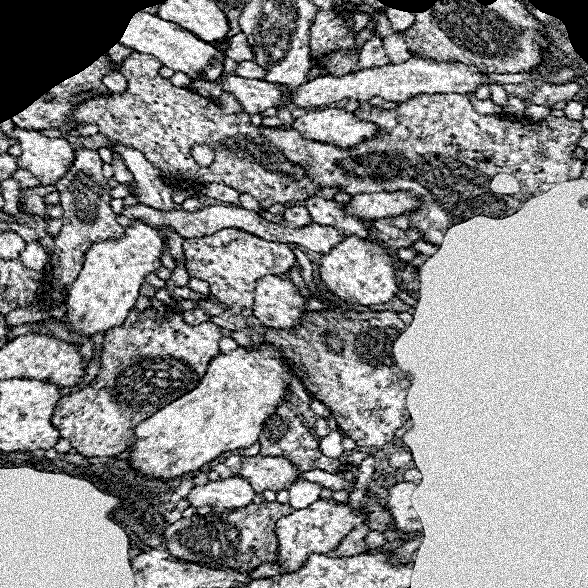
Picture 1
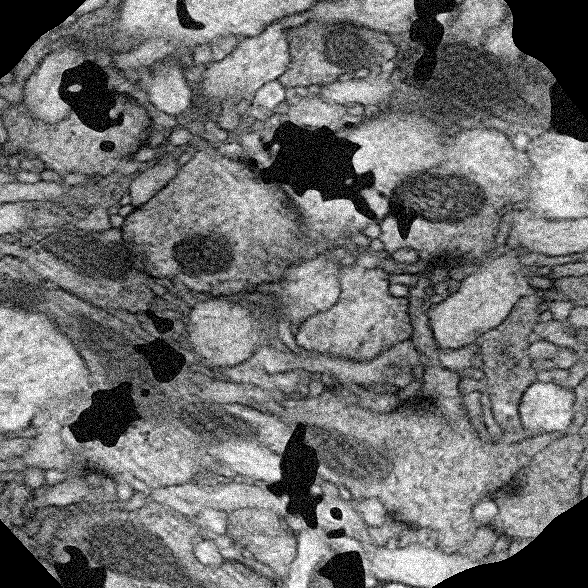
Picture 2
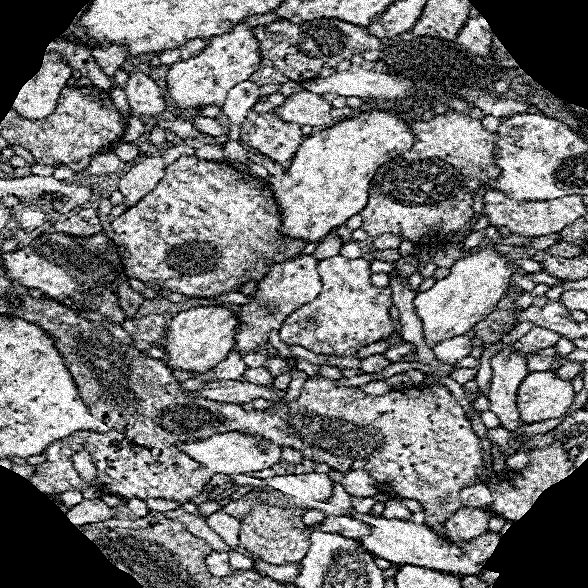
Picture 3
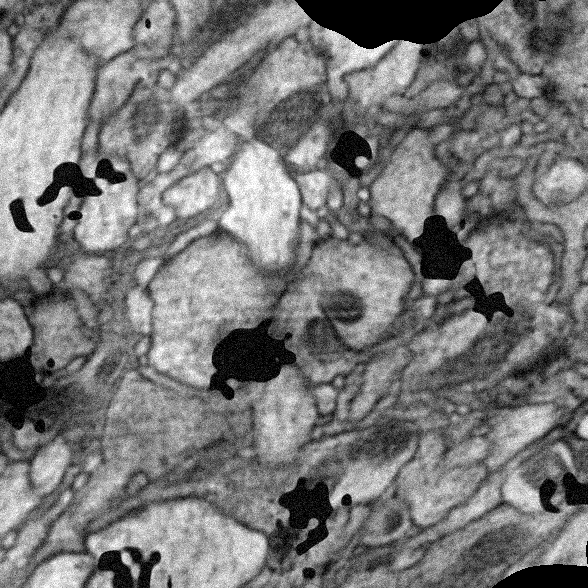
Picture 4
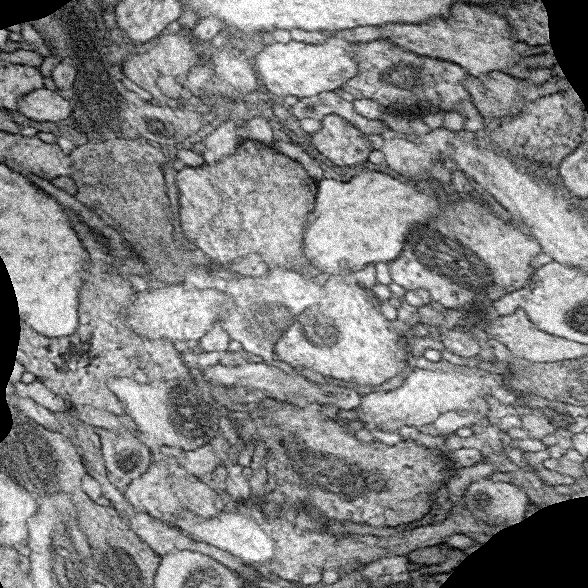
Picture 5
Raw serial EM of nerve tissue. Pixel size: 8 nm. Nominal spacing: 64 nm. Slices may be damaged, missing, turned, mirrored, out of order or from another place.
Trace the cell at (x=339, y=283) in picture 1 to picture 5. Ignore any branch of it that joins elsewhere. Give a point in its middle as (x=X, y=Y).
(x=184, y=315)

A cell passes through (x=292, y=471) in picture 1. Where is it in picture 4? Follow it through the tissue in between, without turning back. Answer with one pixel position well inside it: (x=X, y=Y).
(x=217, y=146)

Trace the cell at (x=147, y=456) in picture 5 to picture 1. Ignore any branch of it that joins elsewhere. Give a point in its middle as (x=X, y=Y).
(x=397, y=50)

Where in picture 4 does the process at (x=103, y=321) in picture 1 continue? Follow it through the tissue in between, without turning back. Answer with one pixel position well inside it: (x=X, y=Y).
(x=402, y=194)

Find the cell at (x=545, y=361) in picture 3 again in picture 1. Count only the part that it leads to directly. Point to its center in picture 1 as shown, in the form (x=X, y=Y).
(x=24, y=178)

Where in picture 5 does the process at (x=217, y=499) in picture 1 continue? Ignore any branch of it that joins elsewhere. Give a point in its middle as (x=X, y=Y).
(x=560, y=233)

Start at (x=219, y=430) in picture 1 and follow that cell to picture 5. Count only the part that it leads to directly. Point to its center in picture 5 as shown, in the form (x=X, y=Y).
(x=350, y=225)

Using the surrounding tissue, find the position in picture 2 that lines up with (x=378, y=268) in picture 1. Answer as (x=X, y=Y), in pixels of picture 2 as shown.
(x=210, y=334)

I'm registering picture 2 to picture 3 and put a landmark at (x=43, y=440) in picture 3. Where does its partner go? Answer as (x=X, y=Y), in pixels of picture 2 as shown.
(x=30, y=411)

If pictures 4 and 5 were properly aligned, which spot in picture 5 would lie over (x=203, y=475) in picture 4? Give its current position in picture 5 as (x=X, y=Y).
(x=102, y=245)

